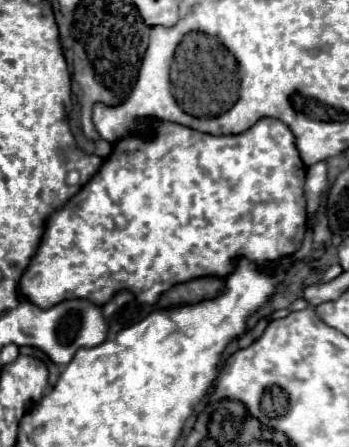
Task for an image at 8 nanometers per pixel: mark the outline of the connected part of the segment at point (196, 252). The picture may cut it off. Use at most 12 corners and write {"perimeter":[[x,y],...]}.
{"perimeter":[[145,118],[49,216],[39,308],[155,306],[301,248],[277,118]]}

